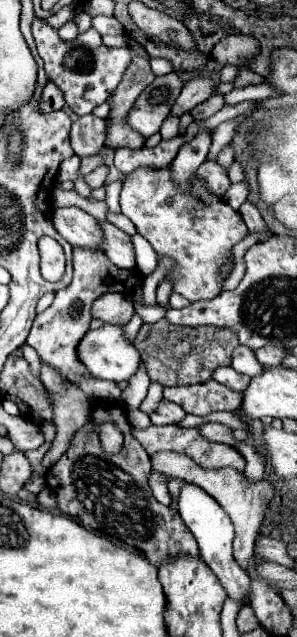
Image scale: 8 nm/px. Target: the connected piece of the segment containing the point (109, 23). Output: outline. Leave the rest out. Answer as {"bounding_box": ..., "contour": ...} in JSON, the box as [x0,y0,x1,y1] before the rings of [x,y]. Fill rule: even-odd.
{"bounding_box":[92,16,124,36],"contour":[[[96,16],[92,20],[92,28],[96,28],[102,36],[104,34],[124,34],[124,28],[112,16]]]}

